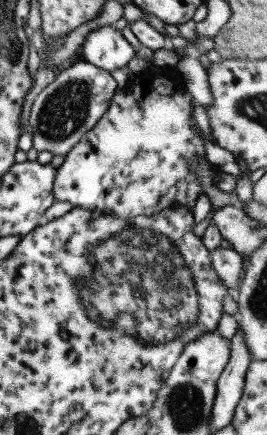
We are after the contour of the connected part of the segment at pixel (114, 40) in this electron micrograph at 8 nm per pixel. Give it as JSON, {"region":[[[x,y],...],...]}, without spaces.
{"region":[[[113,25],[101,26],[89,31],[79,50],[82,61],[105,71],[119,69],[134,55],[134,50],[121,32]]]}

